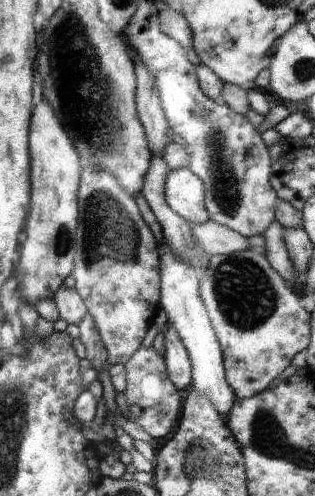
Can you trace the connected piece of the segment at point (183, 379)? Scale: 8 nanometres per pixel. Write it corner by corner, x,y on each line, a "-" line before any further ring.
174,331
166,333
165,347
164,359
169,379
179,391
188,392
192,388
191,366
186,349

